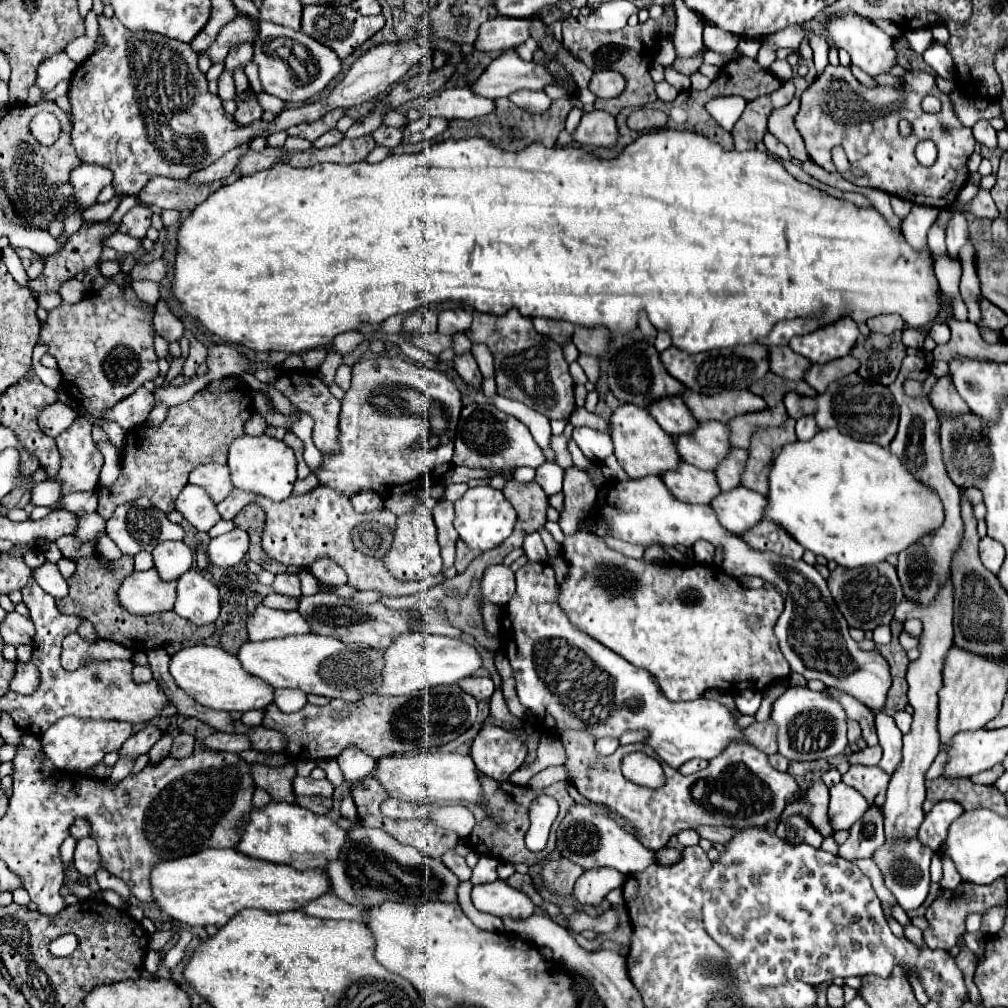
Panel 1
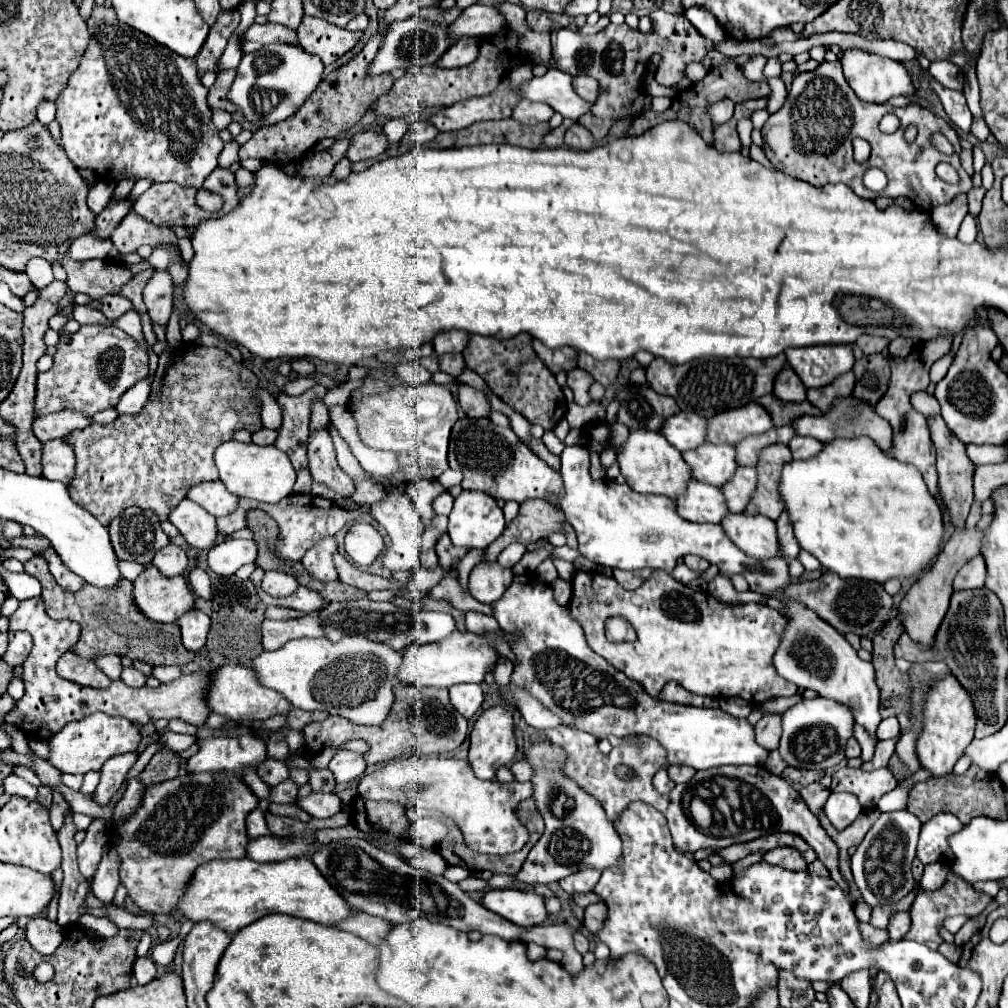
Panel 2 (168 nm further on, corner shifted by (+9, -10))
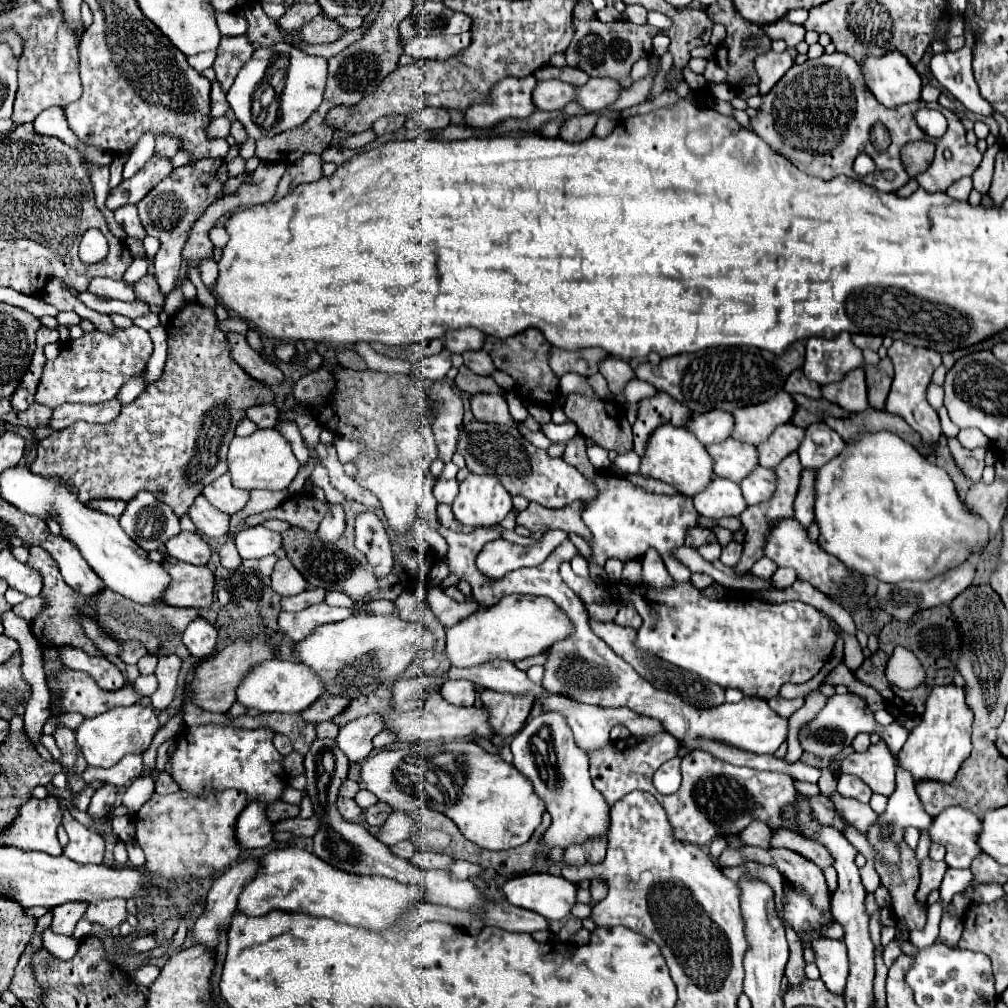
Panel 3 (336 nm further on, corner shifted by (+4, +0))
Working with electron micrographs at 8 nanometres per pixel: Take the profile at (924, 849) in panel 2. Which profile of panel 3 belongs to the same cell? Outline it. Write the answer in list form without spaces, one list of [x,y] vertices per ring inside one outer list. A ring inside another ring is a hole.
[[[948,806],[932,820],[928,834],[934,844],[942,844],[946,848],[944,862],[950,868],[968,868],[980,854],[976,844],[980,830],[982,826],[976,814],[962,806]]]

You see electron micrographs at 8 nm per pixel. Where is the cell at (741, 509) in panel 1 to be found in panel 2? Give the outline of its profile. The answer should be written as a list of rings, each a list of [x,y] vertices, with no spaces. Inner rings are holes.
[[[729,514],[721,526],[727,536],[733,540],[737,548],[741,548],[747,556],[757,560],[783,558],[777,540],[777,526],[773,520],[765,516],[745,516],[745,514]]]

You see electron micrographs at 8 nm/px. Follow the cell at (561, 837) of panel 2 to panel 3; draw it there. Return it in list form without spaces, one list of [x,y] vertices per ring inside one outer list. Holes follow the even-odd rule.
[[[540,714],[524,724],[524,728],[512,738],[514,766],[532,782],[534,792],[544,800],[548,814],[552,816],[550,828],[542,834],[542,846],[534,860],[538,872],[548,872],[554,860],[550,852],[554,848],[568,848],[570,844],[582,844],[590,838],[606,836],[610,828],[610,806],[594,790],[588,774],[588,754],[574,742],[572,730],[560,714]]]

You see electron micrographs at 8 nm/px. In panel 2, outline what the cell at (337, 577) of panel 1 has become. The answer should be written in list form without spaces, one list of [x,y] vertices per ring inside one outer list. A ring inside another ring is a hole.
[[[327,536],[305,552],[301,564],[317,580],[323,580],[323,582],[337,580],[337,570],[333,564],[335,554],[337,554],[337,540],[335,536]]]

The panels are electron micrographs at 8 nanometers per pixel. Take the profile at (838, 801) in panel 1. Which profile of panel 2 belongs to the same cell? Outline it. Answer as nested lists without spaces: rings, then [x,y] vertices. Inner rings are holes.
[[[831,792],[829,800],[825,802],[825,812],[837,830],[847,828],[861,814],[861,810],[863,808],[857,796],[849,792]]]

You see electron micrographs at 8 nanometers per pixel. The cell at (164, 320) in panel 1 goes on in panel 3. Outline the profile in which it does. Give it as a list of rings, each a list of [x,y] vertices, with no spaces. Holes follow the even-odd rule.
[[[206,158],[198,160],[188,166],[180,166],[172,170],[164,180],[158,182],[144,198],[138,202],[140,220],[150,236],[156,236],[160,240],[160,250],[154,256],[154,276],[160,286],[160,292],[168,296],[176,288],[176,280],[180,274],[182,264],[182,246],[186,242],[188,230],[202,216],[202,212],[214,204],[218,198],[224,196],[224,184],[228,180],[228,168],[226,162],[220,158]]]

